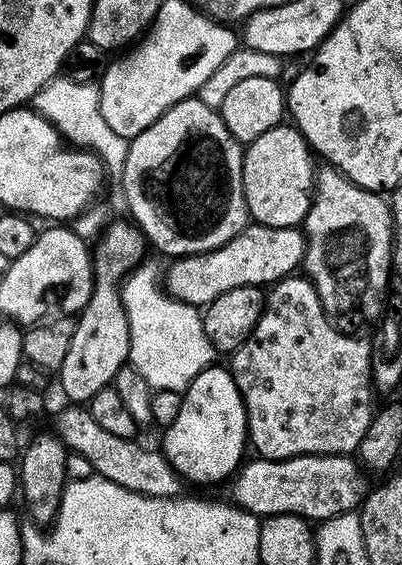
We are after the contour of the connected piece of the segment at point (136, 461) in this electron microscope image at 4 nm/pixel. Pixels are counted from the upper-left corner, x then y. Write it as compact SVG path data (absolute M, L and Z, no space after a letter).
M68 403L65 406L56 417L55 436L69 451L82 455L90 463L95 476L110 479L110 483L118 483L118 487L126 487L126 491L147 497L177 498L185 492L185 482L159 448L147 449L139 445L139 440L122 439L104 430L83 404Z

